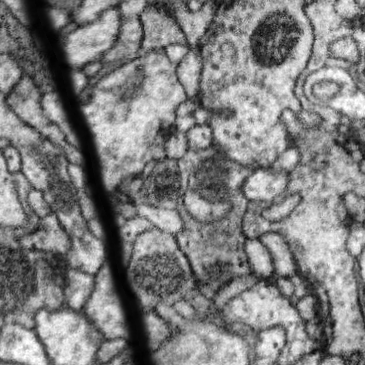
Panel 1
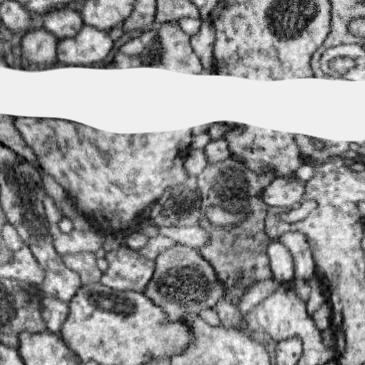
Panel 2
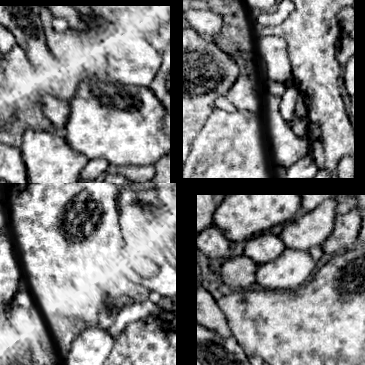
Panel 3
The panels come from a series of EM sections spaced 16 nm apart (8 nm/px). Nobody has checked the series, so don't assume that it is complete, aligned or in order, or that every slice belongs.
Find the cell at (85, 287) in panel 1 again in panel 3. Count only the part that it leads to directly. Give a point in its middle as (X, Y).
(56, 110)

